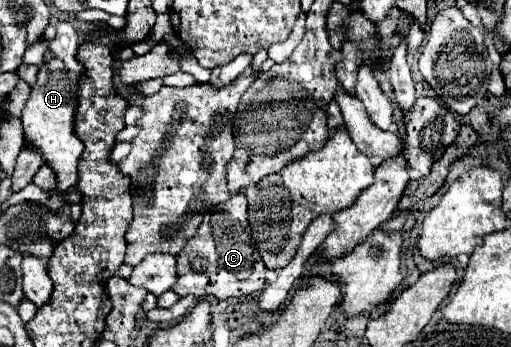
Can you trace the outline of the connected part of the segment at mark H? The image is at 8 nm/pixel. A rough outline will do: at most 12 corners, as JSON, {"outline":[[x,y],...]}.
{"outline":[[40,67],[22,111],[36,149],[68,193],[84,143],[74,135],[78,75]]}

